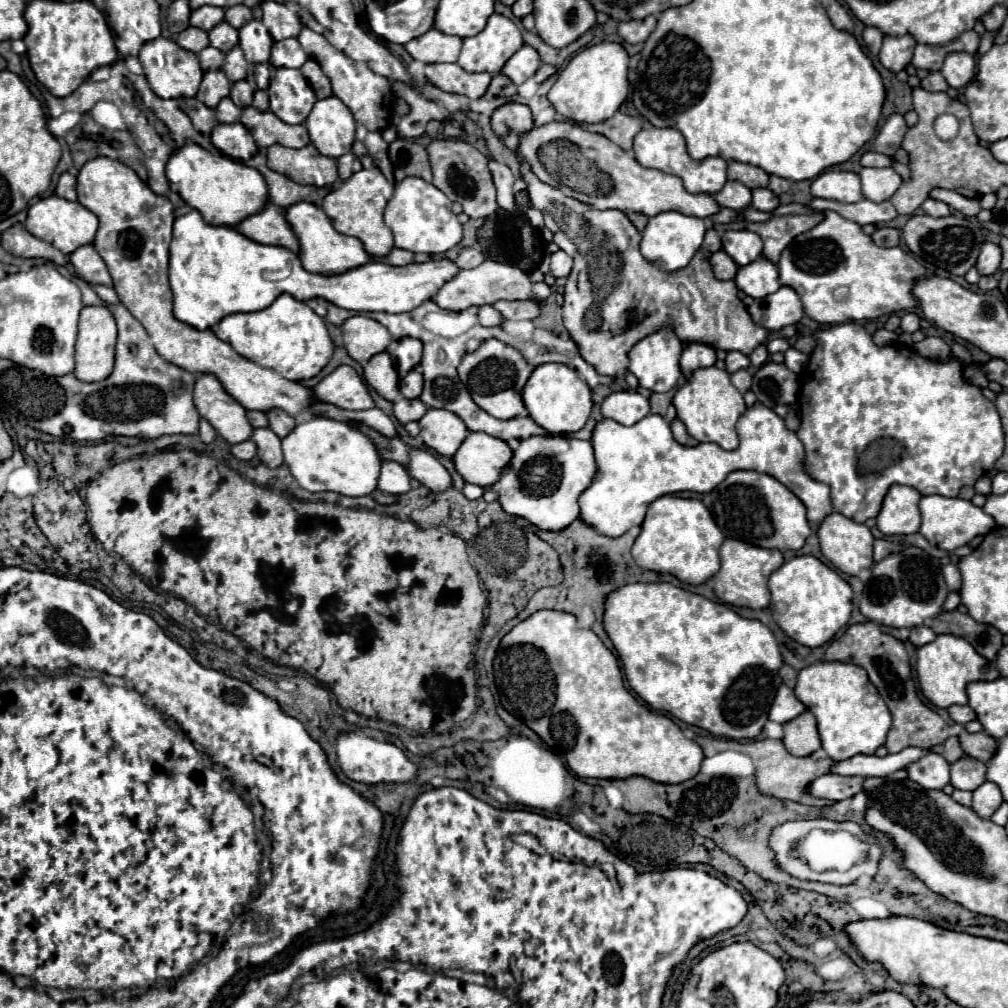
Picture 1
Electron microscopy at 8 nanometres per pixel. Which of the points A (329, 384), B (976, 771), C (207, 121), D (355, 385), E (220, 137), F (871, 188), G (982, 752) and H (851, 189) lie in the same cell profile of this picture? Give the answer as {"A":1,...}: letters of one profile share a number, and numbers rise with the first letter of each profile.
{"A":1,"B":2,"C":3,"D":1,"E":4,"F":5,"G":6,"H":7}

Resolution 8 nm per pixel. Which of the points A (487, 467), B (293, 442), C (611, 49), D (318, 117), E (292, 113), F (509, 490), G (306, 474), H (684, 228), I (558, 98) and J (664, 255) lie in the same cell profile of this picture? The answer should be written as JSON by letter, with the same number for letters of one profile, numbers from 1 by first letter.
{"A":1,"B":2,"C":3,"D":4,"E":5,"F":6,"G":2,"H":7,"I":3,"J":7}

